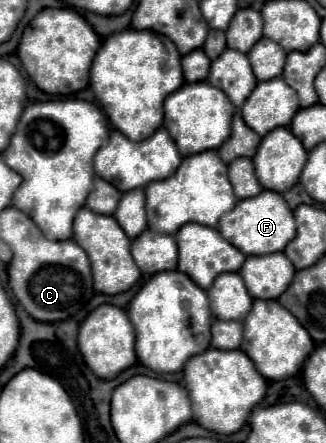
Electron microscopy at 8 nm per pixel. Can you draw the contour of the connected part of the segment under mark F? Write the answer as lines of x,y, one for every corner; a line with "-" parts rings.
263,190
253,198
239,200
237,206
221,218
219,232
245,256
259,256
285,250
285,244
289,244
289,240
293,240
293,236
297,234
297,226
295,216
287,206
287,202
281,198
281,194

